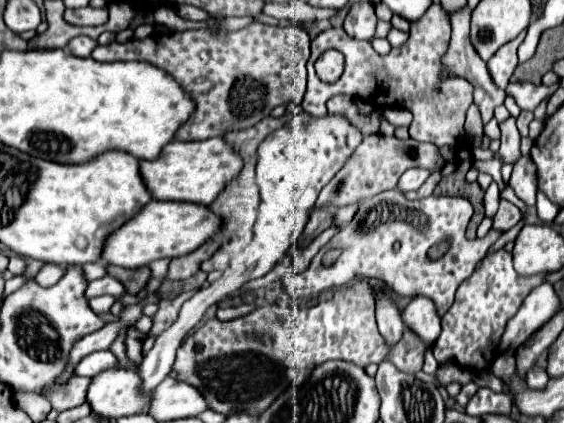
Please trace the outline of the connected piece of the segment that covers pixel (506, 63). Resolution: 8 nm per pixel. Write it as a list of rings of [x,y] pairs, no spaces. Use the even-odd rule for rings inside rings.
[[[522,31],[522,33],[520,33],[516,39],[512,39],[510,43],[502,45],[502,47],[498,49],[498,53],[486,63],[488,73],[490,73],[490,77],[492,77],[492,81],[494,81],[496,87],[506,89],[506,85],[508,85],[508,81],[510,81],[510,77],[512,77],[516,65],[518,65],[516,49],[518,49],[518,45],[524,41],[524,37],[526,37],[526,31]]]

